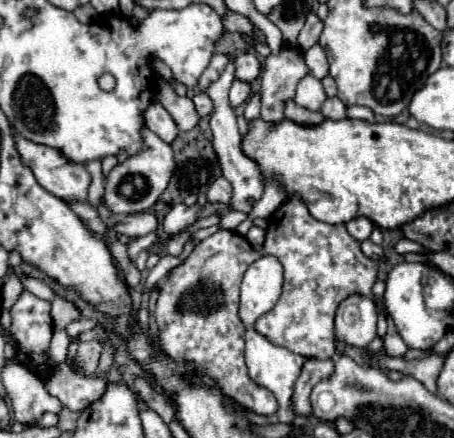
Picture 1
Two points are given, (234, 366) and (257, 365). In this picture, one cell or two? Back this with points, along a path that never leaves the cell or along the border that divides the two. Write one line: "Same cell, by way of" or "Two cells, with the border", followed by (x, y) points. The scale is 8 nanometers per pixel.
Two cells, with the border (277, 400), (273, 392), (254, 382), (248, 374), (248, 367), (245, 363), (245, 327)

